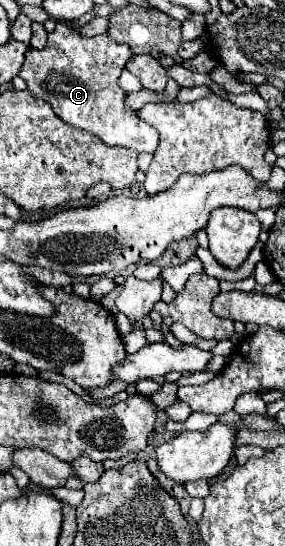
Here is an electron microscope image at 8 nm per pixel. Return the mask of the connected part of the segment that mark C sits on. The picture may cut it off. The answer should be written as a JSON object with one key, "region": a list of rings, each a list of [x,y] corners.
{"region":[[[57,24],[57,28],[47,36],[45,48],[27,50],[21,78],[27,82],[31,94],[49,102],[53,112],[65,124],[87,130],[109,146],[153,152],[159,142],[159,132],[153,126],[147,126],[147,122],[143,122],[137,112],[125,104],[127,92],[117,84],[131,58],[133,50],[127,44],[115,42],[109,34],[89,38],[65,24]]]}

